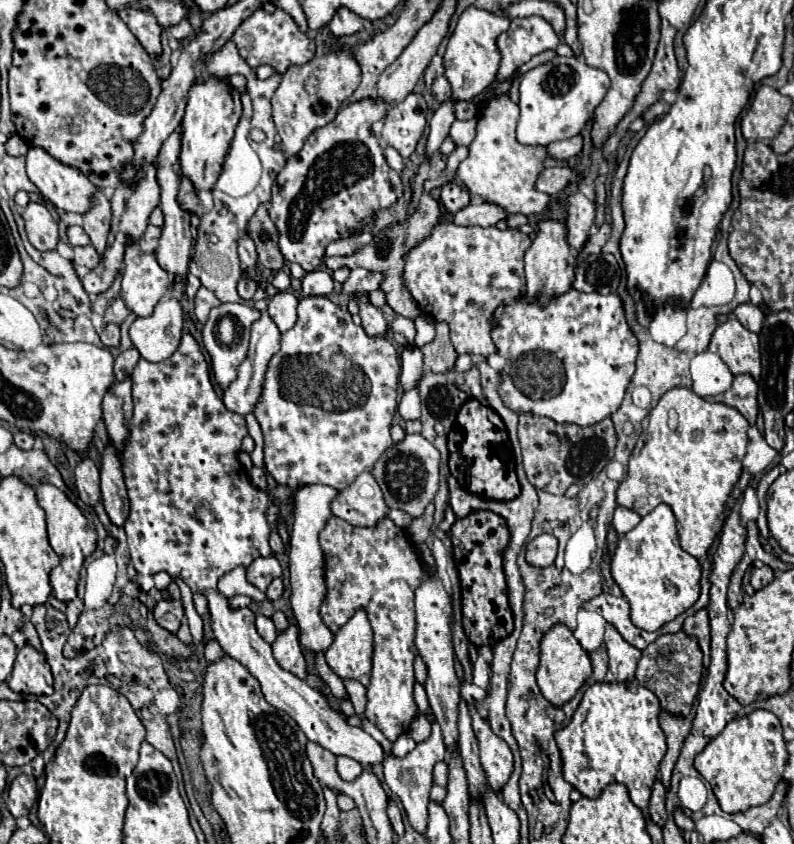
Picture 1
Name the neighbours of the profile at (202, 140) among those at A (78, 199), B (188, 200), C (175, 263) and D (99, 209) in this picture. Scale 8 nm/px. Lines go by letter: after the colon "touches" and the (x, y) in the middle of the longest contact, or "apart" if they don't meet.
A: apart
B: touches (186, 177)
C: touches (180, 144)
D: apart

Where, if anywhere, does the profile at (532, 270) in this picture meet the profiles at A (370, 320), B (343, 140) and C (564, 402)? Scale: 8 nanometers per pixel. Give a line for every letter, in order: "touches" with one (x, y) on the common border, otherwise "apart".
A: apart
B: apart
C: touches (549, 299)

